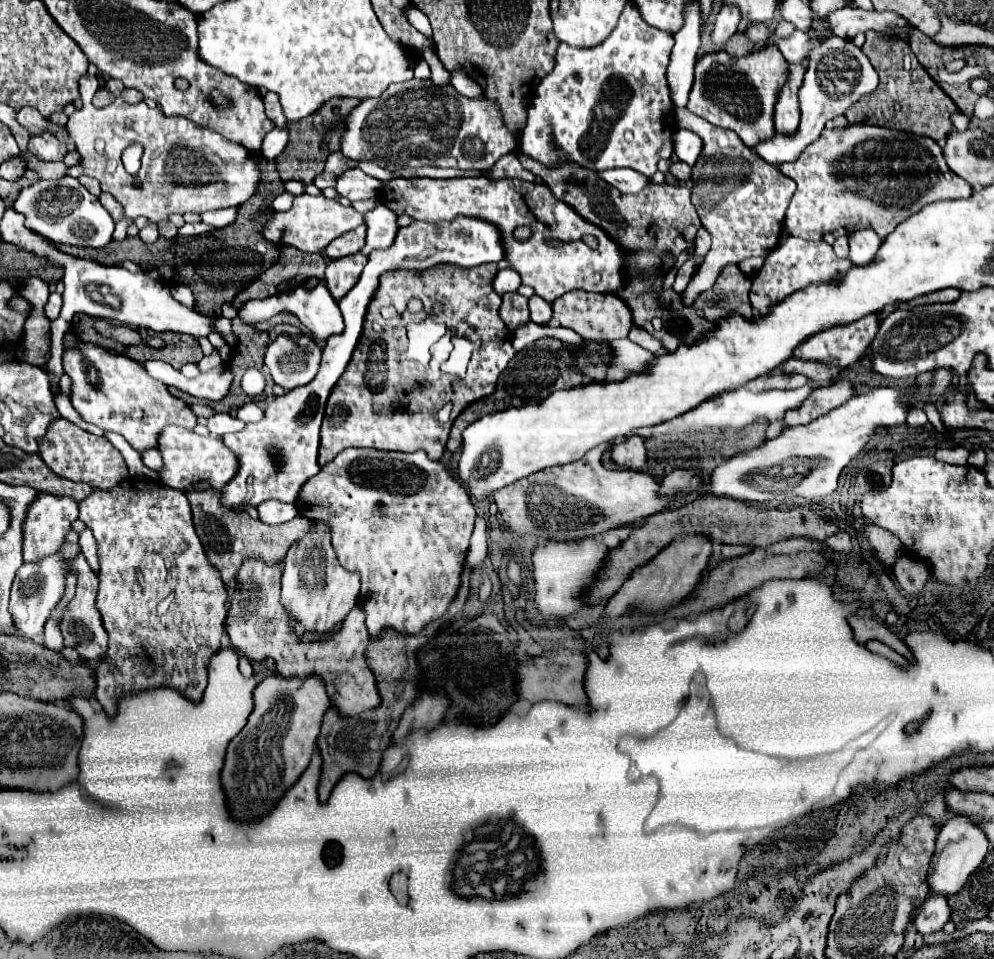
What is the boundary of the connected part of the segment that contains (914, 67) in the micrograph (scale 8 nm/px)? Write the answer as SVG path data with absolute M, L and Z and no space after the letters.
M869 30L867 40L863 44L863 52L879 74L879 86L875 92L863 96L845 112L847 122L851 124L865 122L873 126L885 126L901 132L929 136L935 142L945 140L953 128L949 114L955 112L957 106L939 88L939 84L935 84L935 80L925 72L925 68L917 62L909 44L905 40L889 40L883 34Z

